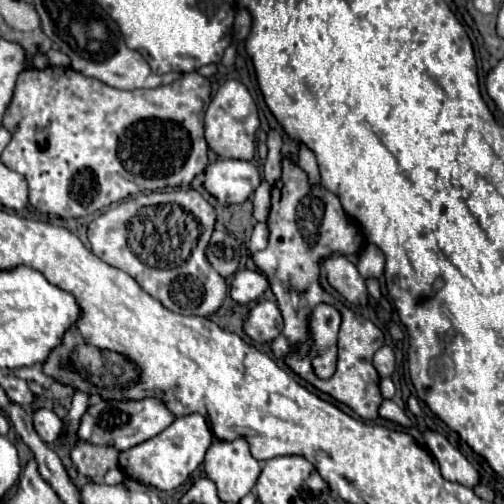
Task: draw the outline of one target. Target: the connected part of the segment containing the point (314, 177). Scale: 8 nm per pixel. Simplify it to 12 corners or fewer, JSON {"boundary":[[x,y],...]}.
{"boundary":[[300,145],[300,165],[310,183],[320,183],[316,157]]}

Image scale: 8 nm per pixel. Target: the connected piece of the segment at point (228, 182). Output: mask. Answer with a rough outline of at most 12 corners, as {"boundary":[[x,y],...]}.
{"boundary":[[218,159],[204,189],[220,203],[244,203],[260,185],[250,161]]}

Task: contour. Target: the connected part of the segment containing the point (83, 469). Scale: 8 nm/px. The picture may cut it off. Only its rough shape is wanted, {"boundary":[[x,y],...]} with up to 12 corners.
{"boundary":[[78,441],[72,461],[94,483],[118,469],[120,451]]}

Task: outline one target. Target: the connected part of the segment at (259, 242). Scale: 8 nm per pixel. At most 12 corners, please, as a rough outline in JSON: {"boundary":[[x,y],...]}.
{"boundary":[[256,223],[250,249],[264,249],[268,243],[266,223]]}

